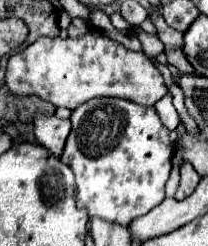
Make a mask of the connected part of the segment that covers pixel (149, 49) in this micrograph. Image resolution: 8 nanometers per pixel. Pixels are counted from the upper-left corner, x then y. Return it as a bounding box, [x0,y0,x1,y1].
[138,33,164,57]

